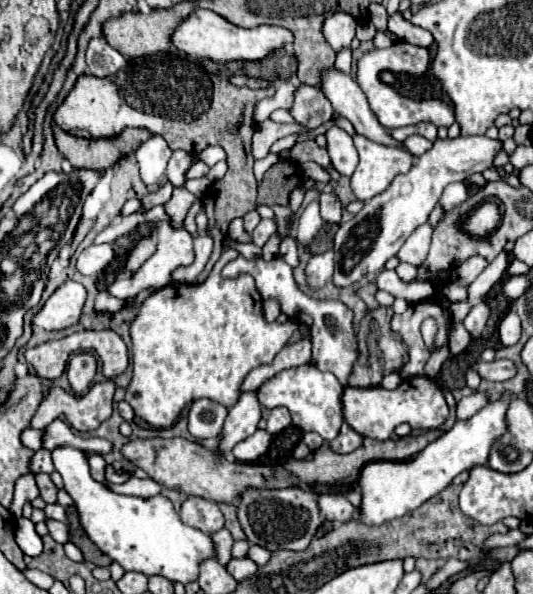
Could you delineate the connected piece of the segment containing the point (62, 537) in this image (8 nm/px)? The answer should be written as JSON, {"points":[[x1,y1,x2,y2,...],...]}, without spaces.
{"points":[[47,518,47,520,45,520,45,524,47,524,47,528,49,528,49,534,51,534,51,536,53,536,57,542,65,544,65,542,69,540,69,536,67,536,67,526,65,526,63,522]]}

